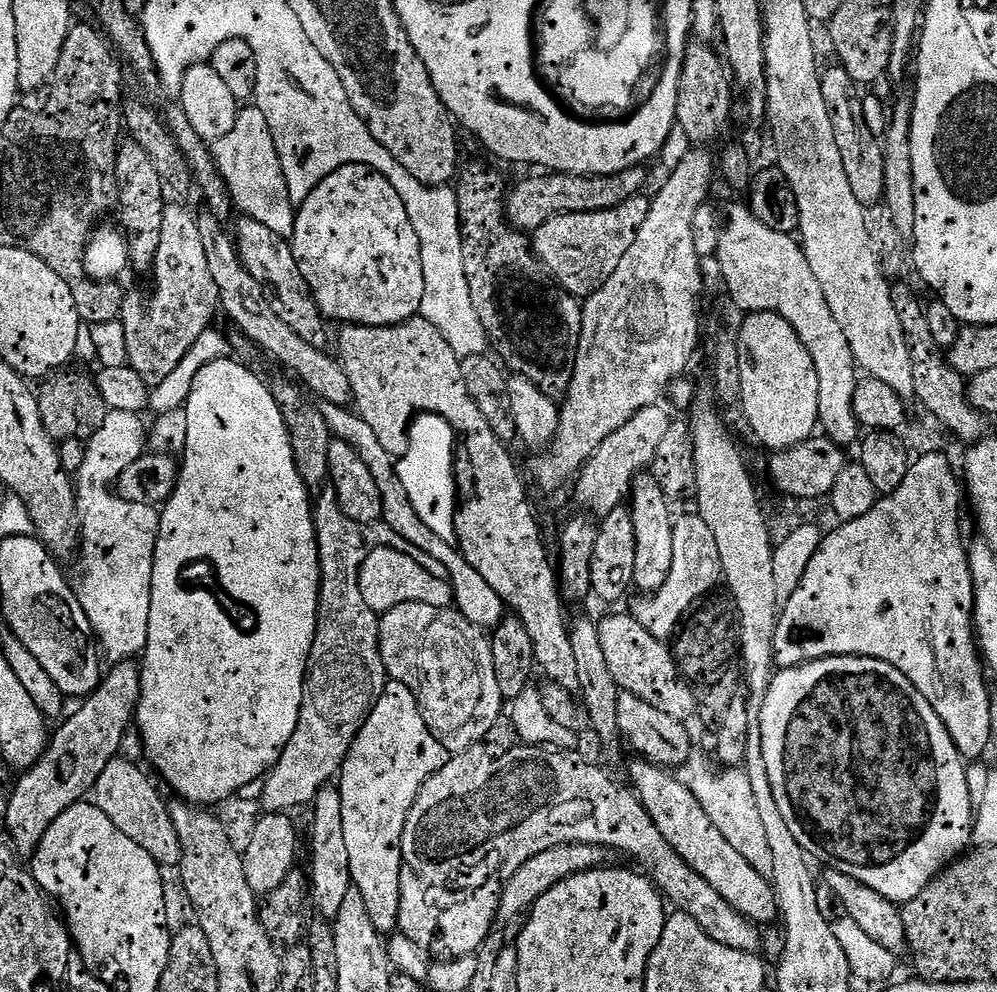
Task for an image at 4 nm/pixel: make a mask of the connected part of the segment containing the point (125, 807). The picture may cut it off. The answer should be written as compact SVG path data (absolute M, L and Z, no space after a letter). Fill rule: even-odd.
M117 758L102 770L94 789L94 803L126 834L154 858L161 869L175 869L182 858L182 842L178 842L178 830L174 830L174 822L168 813L169 801L160 797L158 789L152 785L152 780L132 760Z

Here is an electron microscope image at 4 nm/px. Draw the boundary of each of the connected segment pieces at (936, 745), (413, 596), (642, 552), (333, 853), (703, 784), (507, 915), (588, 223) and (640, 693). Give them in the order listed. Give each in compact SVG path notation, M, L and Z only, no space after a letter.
M827 656L824 660L812 660L809 664L799 664L796 668L779 669L772 677L772 685L760 708L760 729L762 730L762 754L766 758L766 774L770 774L770 786L774 786L774 800L782 818L786 818L794 838L808 853L809 857L829 864L829 869L856 878L865 883L892 904L903 906L918 898L922 890L936 875L944 871L961 854L969 851L972 844L974 805L967 786L966 761L954 746L942 718L922 698L922 694L894 666L869 656Z
M376 548L362 562L360 567L360 589L362 598L366 598L366 606L378 614L390 611L394 606L402 606L410 602L418 602L426 606L451 608L452 585L443 575L435 576L424 564L415 560L412 552L399 552L396 548Z
M645 470L637 476L632 484L630 511L634 522L634 542L636 557L634 558L633 585L644 594L662 590L666 578L670 578L670 566L674 566L674 526L676 520L670 509L670 501L656 481L651 471Z
M328 783L325 788L320 788L315 800L310 805L312 811L312 872L310 871L310 900L323 919L335 921L346 893L354 887L350 874L350 849L346 846L346 833L342 826L342 794L335 783Z
M694 754L685 764L679 765L680 781L688 787L690 794L702 802L702 810L710 814L714 826L722 830L726 842L746 858L746 862L756 864L758 858L768 858L770 842L766 838L766 826L762 826L762 817L758 814L758 802L754 802L754 789L750 787L750 778L743 767L711 768L708 760L700 754Z
M563 844L534 854L534 858L522 862L522 866L518 866L516 873L505 881L500 895L499 919L504 922L512 922L523 917L535 906L538 898L542 898L542 894L546 894L551 888L558 886L558 882L562 882L578 872L589 872L594 868L605 867L607 860L604 859L607 856L610 856L609 849L601 844Z
M641 194L610 210L550 218L550 222L531 233L532 250L561 288L577 298L593 296L606 278L618 270L618 262L622 262L626 250L630 250L634 238L638 238L638 230L642 230L642 222L646 222L649 203L649 197Z
M616 612L598 624L602 650L606 653L610 674L614 674L614 682L621 692L629 692L650 702L650 706L658 706L658 710L670 714L670 718L691 721L691 716L698 712L698 701L691 683L680 674L673 649L665 641L654 638L635 616L624 612Z

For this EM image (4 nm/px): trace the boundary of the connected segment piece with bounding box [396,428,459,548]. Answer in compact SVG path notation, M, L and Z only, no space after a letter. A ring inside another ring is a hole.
M413 429L412 442L406 454L397 459L398 476L409 495L410 504L418 513L418 518L429 526L430 530L448 546L459 547L457 542L456 514L458 498L456 500L456 486L458 479L454 470L455 456L451 450L434 450L434 448L420 448L416 440L416 430Z

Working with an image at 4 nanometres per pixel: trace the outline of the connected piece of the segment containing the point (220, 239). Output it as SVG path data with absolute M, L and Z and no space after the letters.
M207 210L196 216L198 234L202 238L202 247L206 253L206 267L210 270L210 278L214 278L214 286L218 286L220 308L236 324L237 328L258 347L265 350L274 359L290 368L290 371L315 396L325 403L349 407L354 400L353 386L347 377L343 364L335 355L328 355L325 349L311 346L303 341L298 334L270 306L270 296L264 287L246 270L240 252L231 231L226 229L225 221L214 218Z

